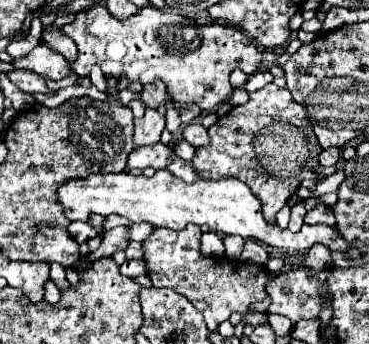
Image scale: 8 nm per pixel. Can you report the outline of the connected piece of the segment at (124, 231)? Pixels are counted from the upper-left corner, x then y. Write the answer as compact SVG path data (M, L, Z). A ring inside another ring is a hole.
M118 226L118 228L112 228L108 232L104 232L102 236L102 244L100 248L90 254L88 258L82 258L82 264L88 260L98 260L98 258L106 258L106 256L112 256L116 250L126 250L130 244L130 228L128 226Z

